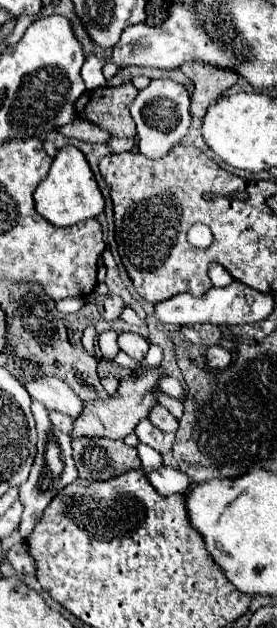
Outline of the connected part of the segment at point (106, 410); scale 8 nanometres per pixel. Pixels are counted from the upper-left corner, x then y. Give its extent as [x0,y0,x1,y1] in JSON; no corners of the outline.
[72,367,162,439]

